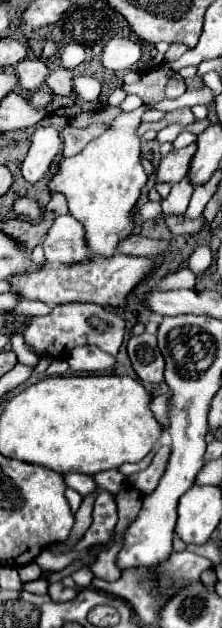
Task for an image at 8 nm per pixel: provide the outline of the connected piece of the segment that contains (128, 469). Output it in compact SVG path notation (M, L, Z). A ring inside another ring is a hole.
M153 449L143 461L139 461L139 463L125 463L125 465L121 465L119 467L119 471L125 475L125 477L129 477L129 475L133 475L133 473L137 473L137 471L141 471L141 469L145 469L147 465L149 465L149 461L151 461L151 457L153 457L153 453L155 453L157 449Z

